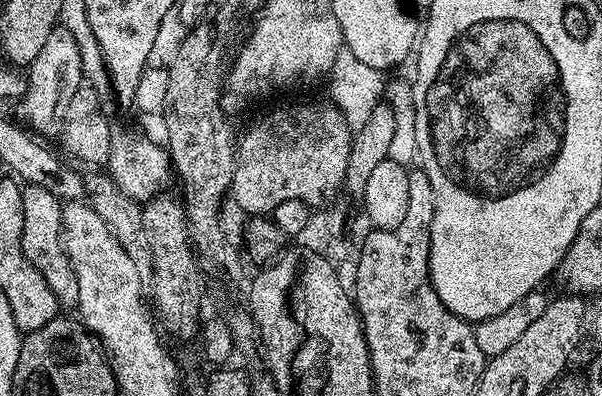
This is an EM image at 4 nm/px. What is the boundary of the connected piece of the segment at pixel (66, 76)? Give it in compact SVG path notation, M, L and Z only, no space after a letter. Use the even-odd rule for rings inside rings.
M63 27L53 29L50 39L42 46L42 51L32 64L27 66L27 89L18 101L20 106L19 120L29 130L34 129L56 129L63 130L66 119L66 107L70 107L70 99L74 91L82 88L84 72L82 71L82 55L78 55L78 43L70 31Z

